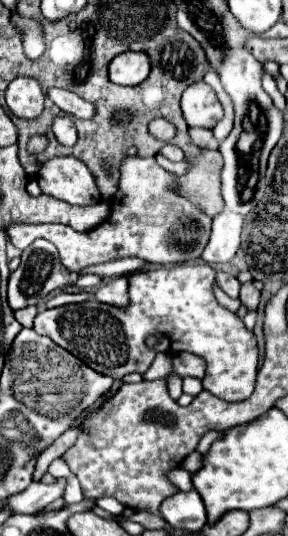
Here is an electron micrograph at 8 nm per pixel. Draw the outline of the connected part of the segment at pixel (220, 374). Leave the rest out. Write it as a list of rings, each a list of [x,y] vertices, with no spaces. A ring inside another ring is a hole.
[[[176,264],[156,268],[150,272],[136,272],[128,280],[130,302],[126,308],[88,300],[82,304],[68,304],[52,310],[42,310],[34,320],[34,330],[42,336],[52,338],[58,346],[66,348],[70,354],[84,360],[84,364],[88,364],[92,370],[110,376],[114,380],[122,380],[122,376],[130,372],[144,374],[150,368],[156,352],[166,352],[172,356],[178,352],[192,352],[204,358],[206,362],[206,374],[202,380],[204,389],[226,402],[240,402],[254,392],[258,372],[258,342],[254,332],[248,330],[234,312],[218,304],[212,292],[214,276],[216,272],[208,264]],[[148,334],[156,334],[160,338],[160,344],[154,350],[146,348],[144,344],[144,338]]]

